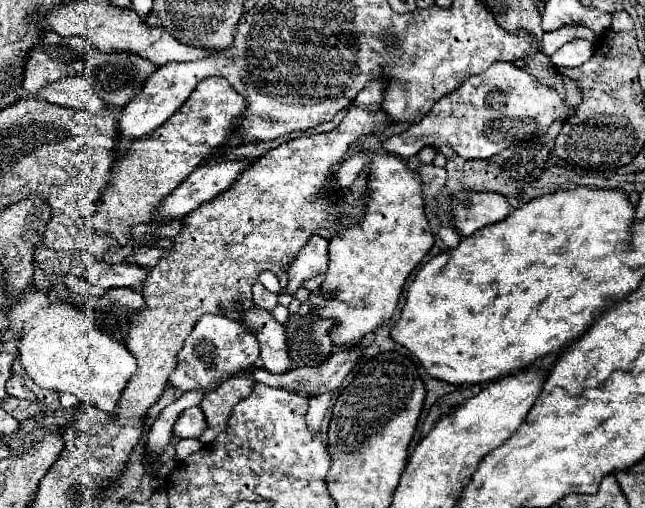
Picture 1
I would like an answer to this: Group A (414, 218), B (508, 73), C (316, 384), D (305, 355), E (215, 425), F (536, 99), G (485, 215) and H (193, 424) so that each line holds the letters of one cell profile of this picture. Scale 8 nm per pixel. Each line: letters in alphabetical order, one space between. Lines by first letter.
A
B F
C
D
E
G
H

